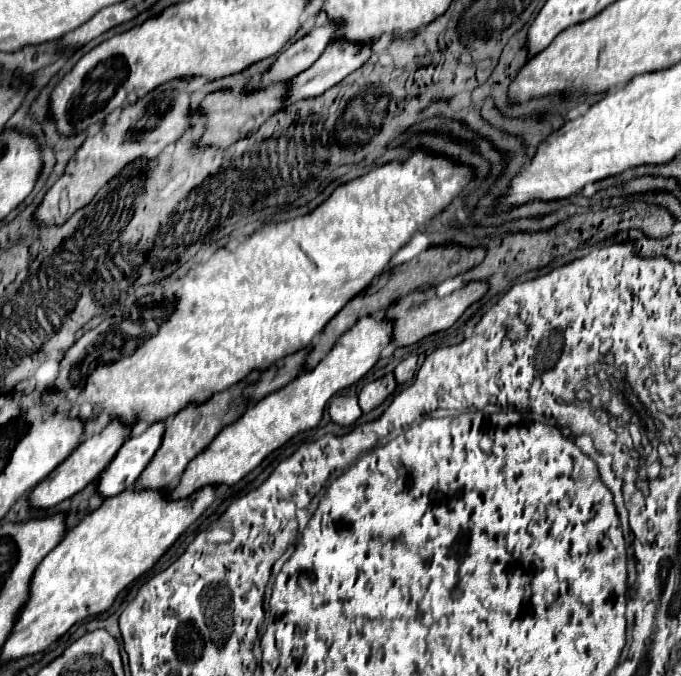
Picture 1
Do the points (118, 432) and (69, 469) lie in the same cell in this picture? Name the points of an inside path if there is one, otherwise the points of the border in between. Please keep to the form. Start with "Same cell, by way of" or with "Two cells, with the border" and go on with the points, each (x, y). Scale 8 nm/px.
Same cell, by way of (85, 462)

